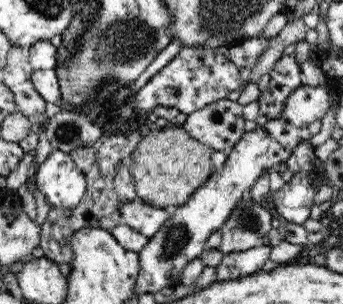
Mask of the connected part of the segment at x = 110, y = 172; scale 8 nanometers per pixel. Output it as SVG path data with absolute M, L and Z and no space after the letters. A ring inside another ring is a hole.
M130 131L128 135L110 135L102 141L102 147L98 149L93 167L86 173L88 189L84 197L73 208L57 208L51 206L45 223L42 223L39 246L43 249L44 255L56 263L69 263L73 261L71 248L71 237L74 232L80 229L100 228L109 232L122 225L123 217L120 213L121 199L115 192L113 184L118 163L126 159L138 145L142 135L138 131Z

